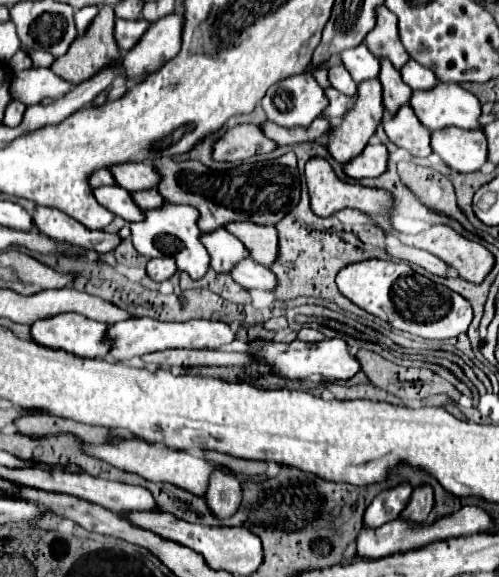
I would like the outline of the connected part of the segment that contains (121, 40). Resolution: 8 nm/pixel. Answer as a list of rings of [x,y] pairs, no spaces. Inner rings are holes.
[[[116,18],[116,28],[114,28],[114,36],[118,42],[120,50],[130,50],[136,46],[136,42],[142,38],[142,34],[148,30],[150,22],[148,20],[122,20]]]

